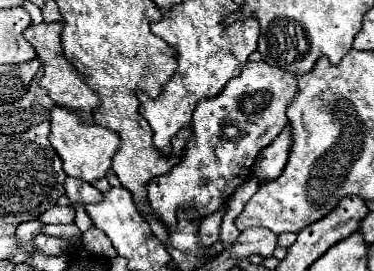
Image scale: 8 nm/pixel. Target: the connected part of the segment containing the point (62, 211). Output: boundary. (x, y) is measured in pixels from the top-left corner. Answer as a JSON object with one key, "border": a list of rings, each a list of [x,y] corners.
{"border":[[[65,205],[65,207],[51,207],[47,209],[41,219],[43,223],[73,223],[73,215],[75,215],[75,209],[71,205]]]}

